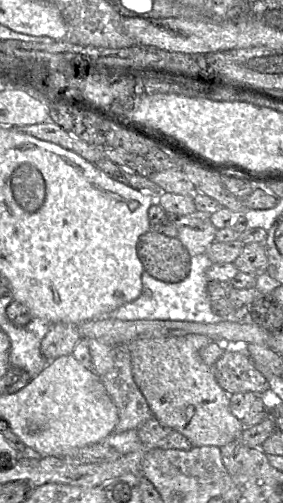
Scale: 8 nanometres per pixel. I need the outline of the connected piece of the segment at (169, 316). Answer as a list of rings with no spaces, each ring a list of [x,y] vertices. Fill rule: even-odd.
[[[204,253],[204,254],[198,254],[195,255],[193,257],[191,257],[191,269],[190,269],[190,273],[188,275],[188,277],[178,283],[166,283],[160,280],[155,279],[154,277],[152,277],[148,272],[146,272],[145,270],[143,271],[142,274],[142,293],[141,295],[135,299],[134,301],[131,301],[129,303],[126,303],[122,306],[120,306],[119,308],[117,308],[116,310],[114,310],[109,316],[115,319],[119,319],[119,320],[127,320],[127,321],[132,321],[132,320],[173,320],[173,321],[190,321],[190,322],[198,322],[198,323],[219,323],[222,322],[226,319],[231,319],[231,318],[224,318],[218,314],[216,314],[213,309],[212,309],[212,298],[209,296],[208,291],[207,291],[207,285],[209,283],[209,280],[207,278],[207,270],[209,269],[209,267],[213,264],[213,262],[210,260],[210,258]]]

